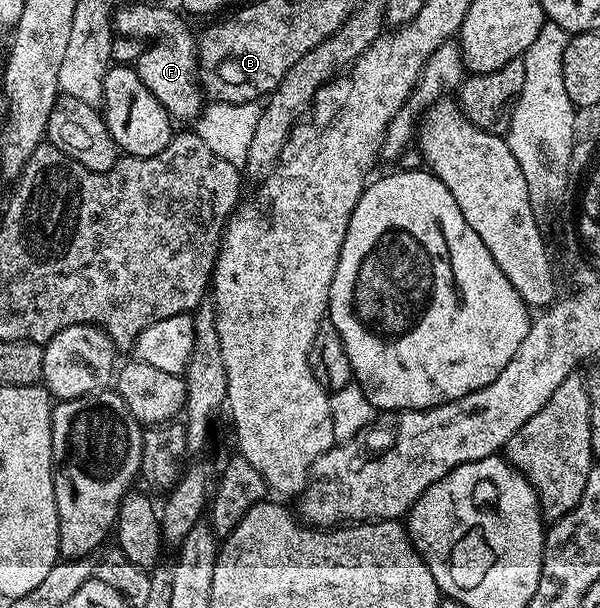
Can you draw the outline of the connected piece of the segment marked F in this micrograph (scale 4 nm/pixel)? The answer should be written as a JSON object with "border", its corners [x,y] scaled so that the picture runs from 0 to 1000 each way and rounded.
{"border":[[[318,59],[295,67],[253,71],[223,102],[227,122],[243,137],[250,156],[277,176],[277,183],[295,201],[325,201],[343,173],[343,160],[330,132],[330,81]]]}

